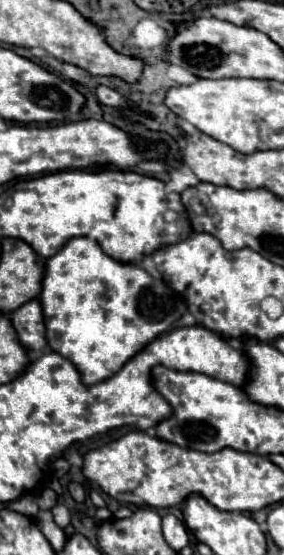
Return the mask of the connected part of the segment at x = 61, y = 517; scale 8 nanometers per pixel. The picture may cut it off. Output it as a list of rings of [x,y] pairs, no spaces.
[[[57,503],[57,505],[51,509],[51,513],[53,513],[55,523],[57,523],[59,527],[65,529],[65,527],[71,523],[71,513],[69,513],[69,509],[67,509],[63,503]]]

